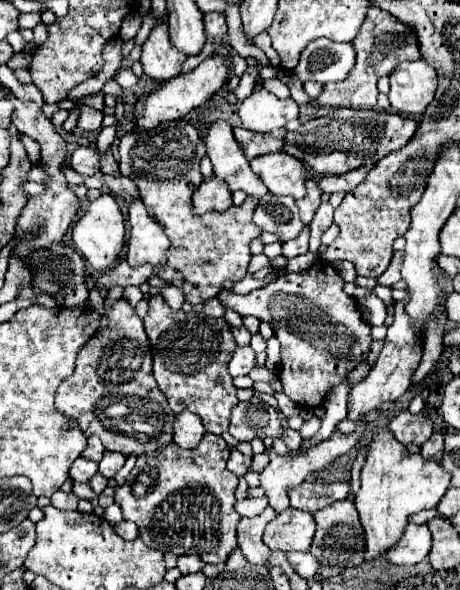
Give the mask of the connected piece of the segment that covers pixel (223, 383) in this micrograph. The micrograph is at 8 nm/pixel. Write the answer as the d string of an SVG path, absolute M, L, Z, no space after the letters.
M154 295L150 301L148 315L144 317L144 329L152 345L152 357L154 357L154 379L160 387L160 391L166 395L170 409L174 413L192 411L198 417L202 417L202 425L208 433L222 435L230 425L230 413L238 405L236 387L232 385L232 375L228 373L228 359L232 357L232 351L236 349L234 337L230 333L230 325L224 319L212 319L204 313L184 313L182 309L172 309L162 299L162 295Z

